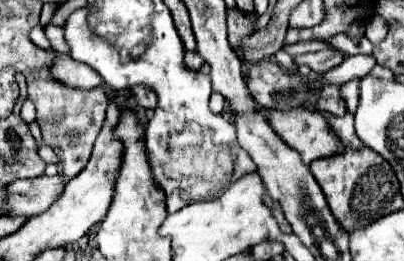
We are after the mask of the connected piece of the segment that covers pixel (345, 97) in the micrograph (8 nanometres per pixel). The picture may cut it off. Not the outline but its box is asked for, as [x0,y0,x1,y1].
[341,80,359,114]

